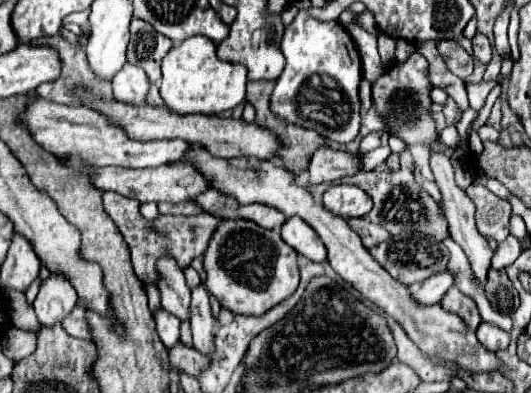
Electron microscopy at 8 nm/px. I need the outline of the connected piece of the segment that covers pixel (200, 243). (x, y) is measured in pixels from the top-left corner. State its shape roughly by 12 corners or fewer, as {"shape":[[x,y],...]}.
{"shape":[[104,193],[104,209],[130,247],[136,277],[158,285],[168,251],[180,269],[204,255],[220,221],[158,215]]}

